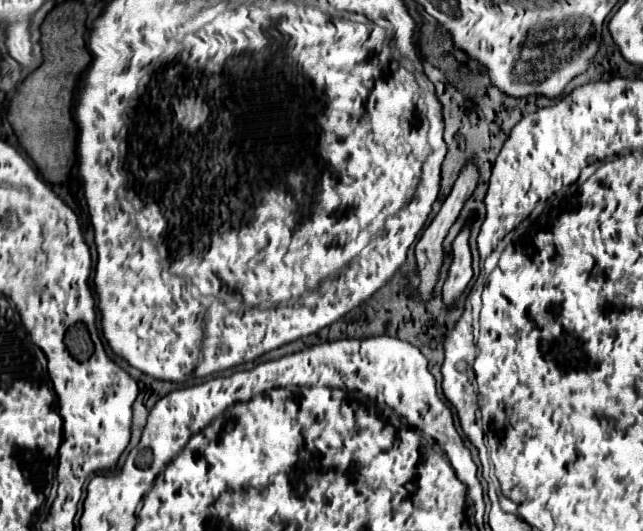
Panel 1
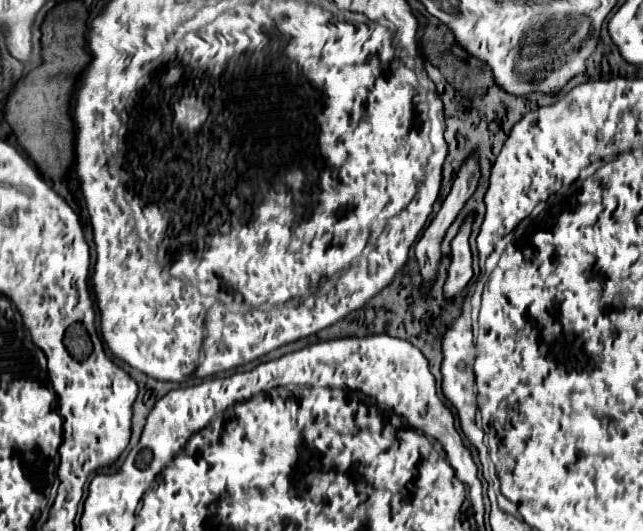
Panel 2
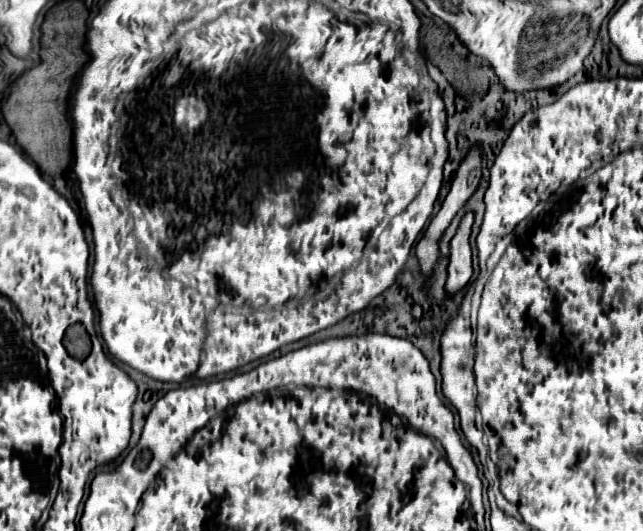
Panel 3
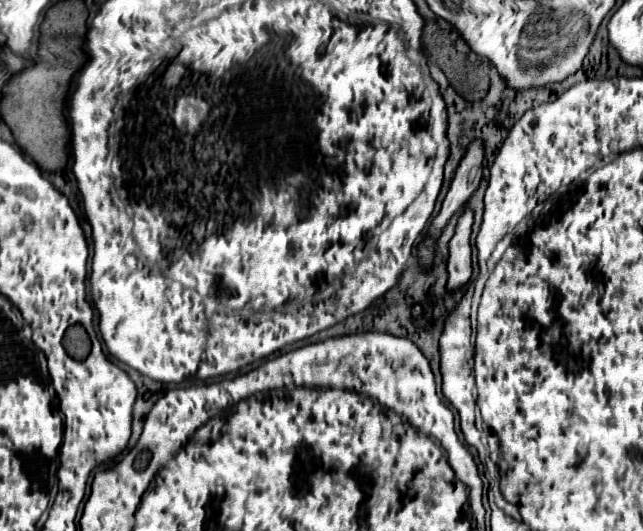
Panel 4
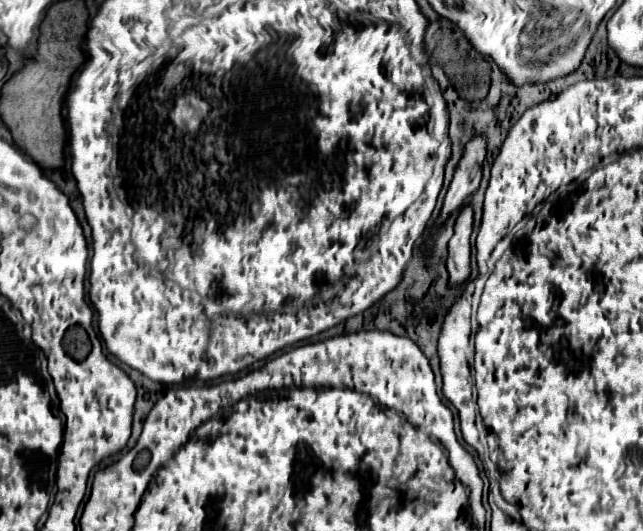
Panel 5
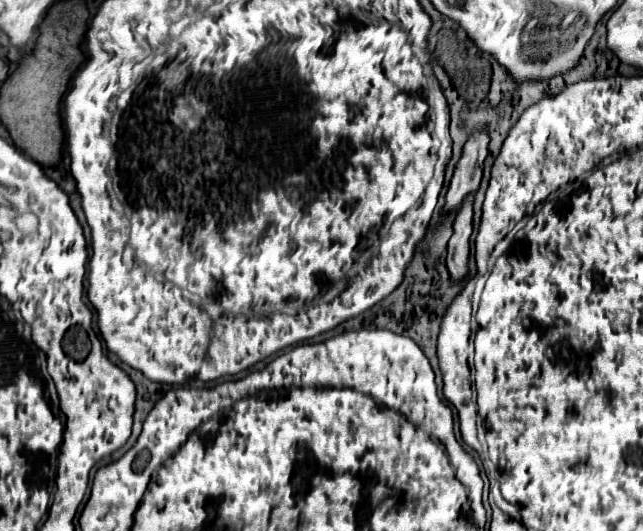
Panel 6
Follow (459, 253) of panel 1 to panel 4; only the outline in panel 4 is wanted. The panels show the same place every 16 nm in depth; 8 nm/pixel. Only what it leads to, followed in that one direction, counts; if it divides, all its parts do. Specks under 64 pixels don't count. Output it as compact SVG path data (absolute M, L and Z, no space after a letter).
M464 210L456 224L456 234L450 240L448 254L448 288L460 288L470 280L470 232L472 232L472 210Z

